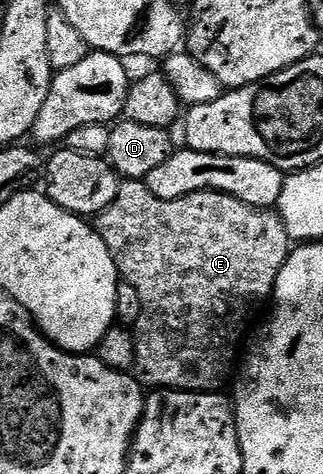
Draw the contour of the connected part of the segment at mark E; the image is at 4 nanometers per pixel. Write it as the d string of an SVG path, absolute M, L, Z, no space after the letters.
M124 180L114 202L110 202L110 206L106 206L106 210L102 210L100 215L95 217L94 227L102 238L102 242L106 242L106 246L110 250L116 263L116 269L120 271L121 281L134 286L134 290L138 290L138 298L142 298L144 303L142 314L134 326L136 333L136 367L134 372L141 385L153 384L151 387L156 390L175 390L178 392L220 392L223 389L223 384L228 380L228 375L231 372L233 375L234 365L238 360L236 347L239 346L240 339L243 338L244 331L247 330L248 323L252 320L252 315L264 303L265 307L271 301L278 274L288 260L290 237L286 226L280 221L279 211L255 208L225 192L195 192L189 196L167 200L153 194L143 180Z

